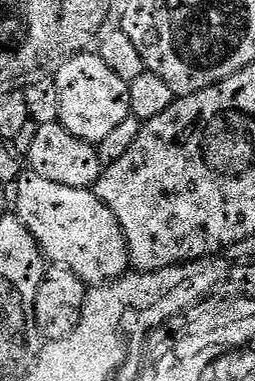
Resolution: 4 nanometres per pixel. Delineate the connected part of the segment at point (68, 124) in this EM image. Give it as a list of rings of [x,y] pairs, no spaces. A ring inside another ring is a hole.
[[[86,50],[78,56],[62,59],[56,65],[56,119],[68,132],[75,134],[75,138],[94,146],[100,145],[100,140],[107,139],[125,119],[130,119],[129,86],[130,81],[119,78],[119,74],[103,62],[100,54]]]

